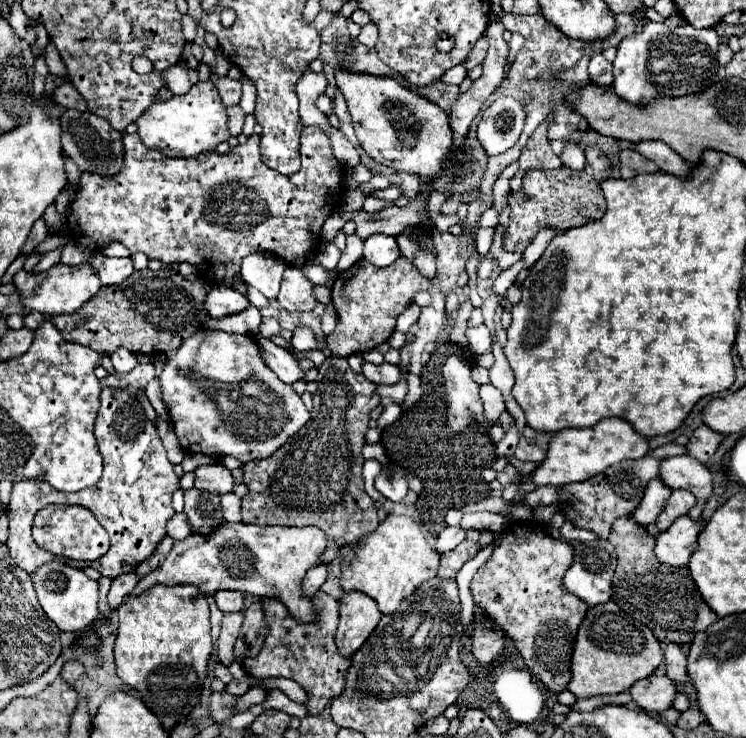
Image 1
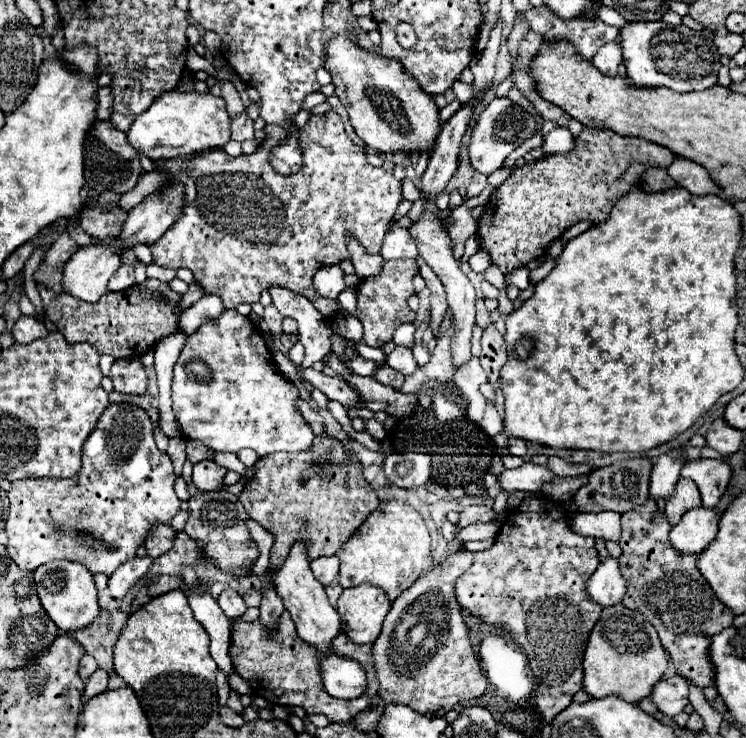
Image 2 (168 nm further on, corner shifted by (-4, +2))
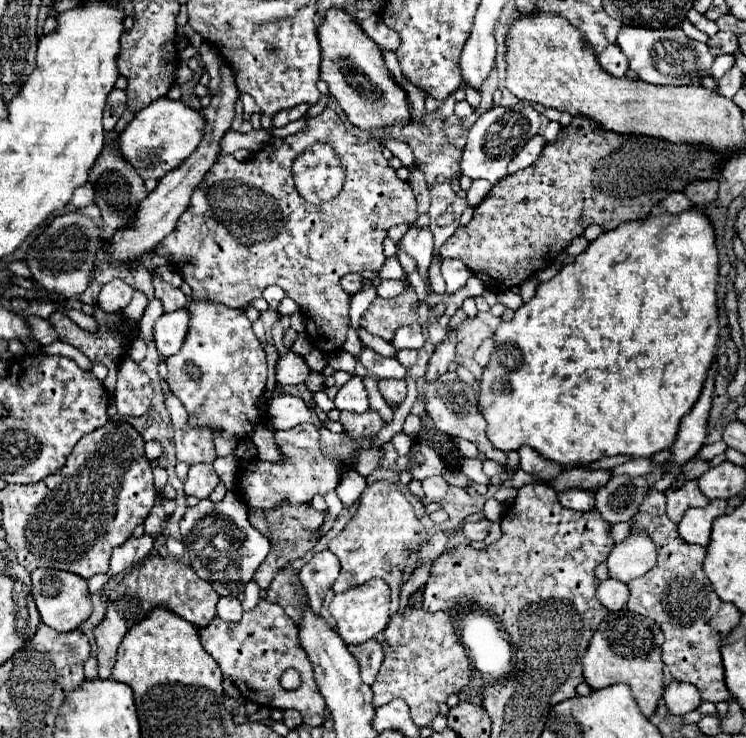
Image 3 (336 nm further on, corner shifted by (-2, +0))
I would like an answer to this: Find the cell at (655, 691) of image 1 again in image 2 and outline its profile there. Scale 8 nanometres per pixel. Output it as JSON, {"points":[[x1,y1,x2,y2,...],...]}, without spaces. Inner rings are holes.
{"points":[[682,676,664,678,654,686,650,700,658,706,658,710,666,716,676,716,688,704,688,680]]}

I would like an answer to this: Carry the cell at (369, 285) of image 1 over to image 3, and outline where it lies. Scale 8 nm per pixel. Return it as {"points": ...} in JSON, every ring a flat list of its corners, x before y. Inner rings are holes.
{"points":[[406,286,402,294,390,300,376,296,360,318,360,326,364,326,370,334,390,342,400,326,408,326,418,320,418,314,414,310,416,302,418,298,412,286]]}

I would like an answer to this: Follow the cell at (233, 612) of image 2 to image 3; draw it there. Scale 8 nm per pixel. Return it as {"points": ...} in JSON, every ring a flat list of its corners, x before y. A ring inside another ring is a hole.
{"points":[[222,596,218,600,218,616,226,622,238,622,242,618,242,606,238,598,230,598,230,596]]}

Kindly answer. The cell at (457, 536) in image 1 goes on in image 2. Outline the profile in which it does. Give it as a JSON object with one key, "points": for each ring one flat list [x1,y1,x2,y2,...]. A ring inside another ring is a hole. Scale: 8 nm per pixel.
{"points":[[486,522,486,524,470,524,464,530,460,530,456,534,456,538,460,542,468,542,468,540,488,540,494,538,498,532,498,526,494,522]]}

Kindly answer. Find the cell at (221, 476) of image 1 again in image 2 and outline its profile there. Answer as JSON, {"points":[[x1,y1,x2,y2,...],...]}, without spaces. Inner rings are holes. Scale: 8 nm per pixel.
{"points":[[204,460,194,464,192,472,192,482,200,490,220,490,222,488,222,478,226,474,226,468,218,466,214,460]]}

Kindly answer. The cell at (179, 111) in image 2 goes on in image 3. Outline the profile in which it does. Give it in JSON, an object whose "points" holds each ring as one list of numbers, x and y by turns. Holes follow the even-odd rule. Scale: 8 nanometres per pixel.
{"points":[[166,96,154,100,150,106,140,110,130,120,126,130,120,134,120,150,144,180,148,178,160,180,170,170,178,168,198,148,204,130,206,120,198,110,182,104,180,100,170,100]]}

